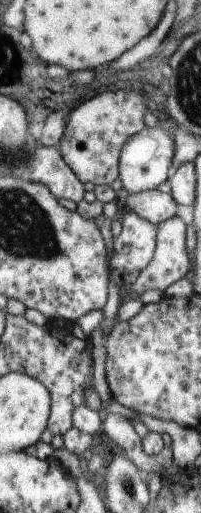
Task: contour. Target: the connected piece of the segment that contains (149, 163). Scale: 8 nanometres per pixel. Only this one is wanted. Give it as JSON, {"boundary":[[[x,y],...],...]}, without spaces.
{"boundary":[[[146,128],[136,133],[124,145],[120,159],[120,180],[123,188],[130,193],[139,193],[158,188],[162,182],[170,179],[174,158],[174,140],[162,128]]]}

